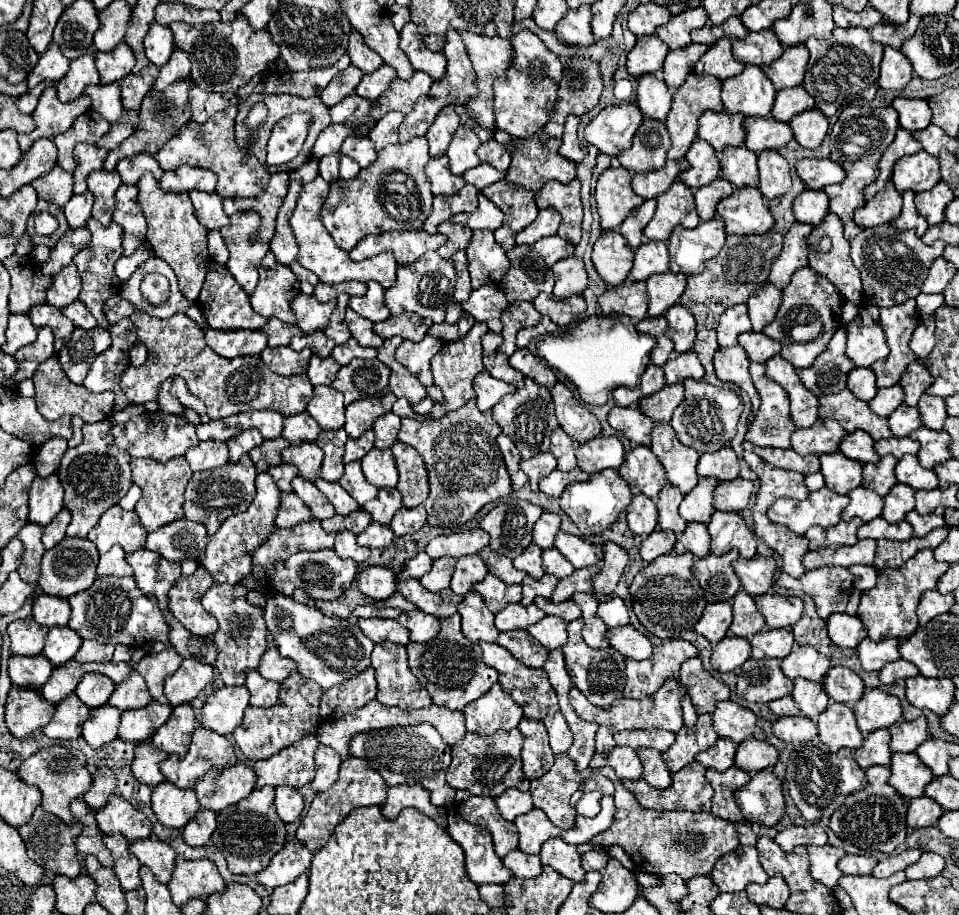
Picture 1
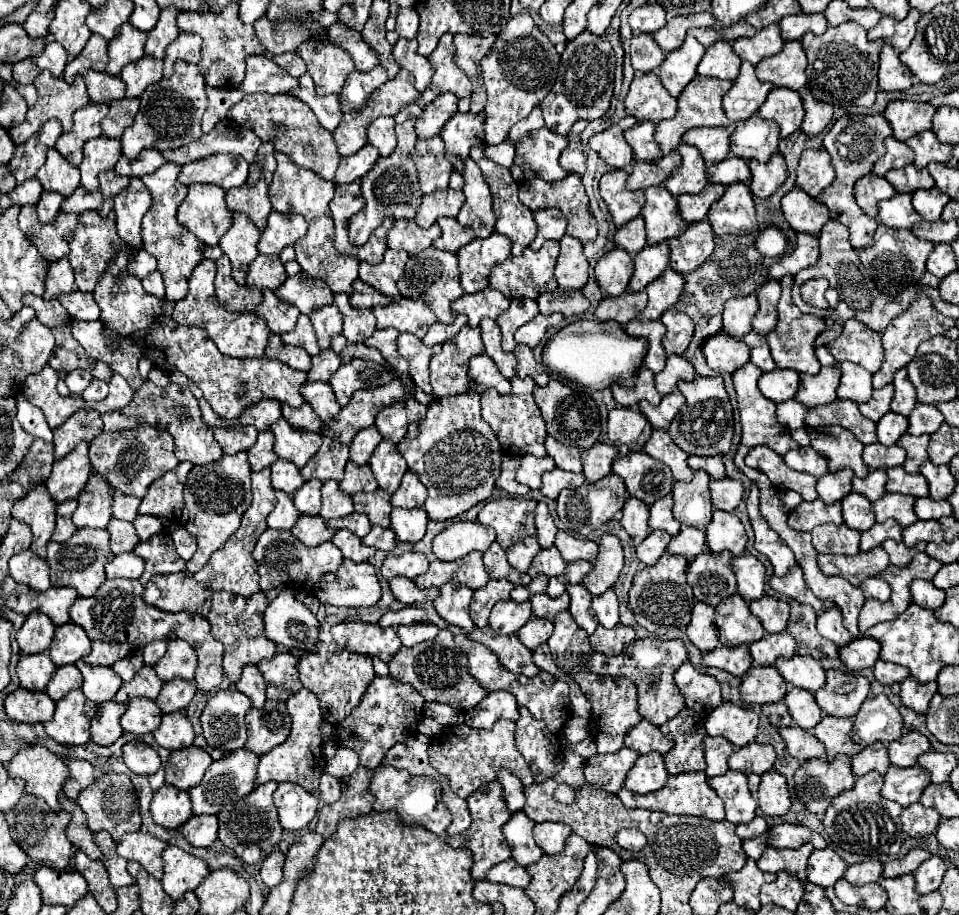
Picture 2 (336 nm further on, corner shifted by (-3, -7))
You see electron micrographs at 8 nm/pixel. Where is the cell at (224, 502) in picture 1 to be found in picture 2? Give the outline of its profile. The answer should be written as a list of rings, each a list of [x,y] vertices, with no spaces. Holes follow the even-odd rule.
[[[246,453],[234,455],[234,457],[224,455],[220,461],[204,467],[192,467],[192,471],[188,473],[180,525],[186,527],[186,531],[194,535],[198,541],[198,551],[186,563],[186,569],[190,573],[198,573],[204,567],[204,563],[210,559],[210,555],[216,549],[220,549],[226,543],[226,539],[240,527],[240,519],[248,509],[248,503],[252,501],[250,475],[252,475],[252,469],[246,459]]]

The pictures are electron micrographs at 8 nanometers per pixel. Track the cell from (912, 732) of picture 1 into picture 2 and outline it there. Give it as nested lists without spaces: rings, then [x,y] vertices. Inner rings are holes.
[[[908,731],[898,741],[892,741],[888,745],[888,751],[890,751],[892,765],[896,765],[896,767],[912,767],[912,765],[916,765],[918,757],[922,753],[930,751],[930,741],[918,731]]]

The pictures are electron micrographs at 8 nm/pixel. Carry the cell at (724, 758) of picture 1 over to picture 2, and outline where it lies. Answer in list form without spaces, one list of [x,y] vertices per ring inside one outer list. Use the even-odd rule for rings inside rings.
[[[708,737],[704,739],[706,745],[706,775],[724,775],[728,771],[728,759],[734,753],[734,745],[728,743],[724,737]]]

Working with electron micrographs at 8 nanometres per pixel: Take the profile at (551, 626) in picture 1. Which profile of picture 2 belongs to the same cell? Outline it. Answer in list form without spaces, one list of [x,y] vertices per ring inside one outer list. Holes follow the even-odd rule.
[[[532,617],[528,619],[528,623],[518,631],[518,637],[520,641],[528,647],[528,649],[536,649],[540,647],[542,643],[546,643],[552,635],[552,629],[554,629],[554,623],[548,621],[548,619],[538,619],[538,617]]]

